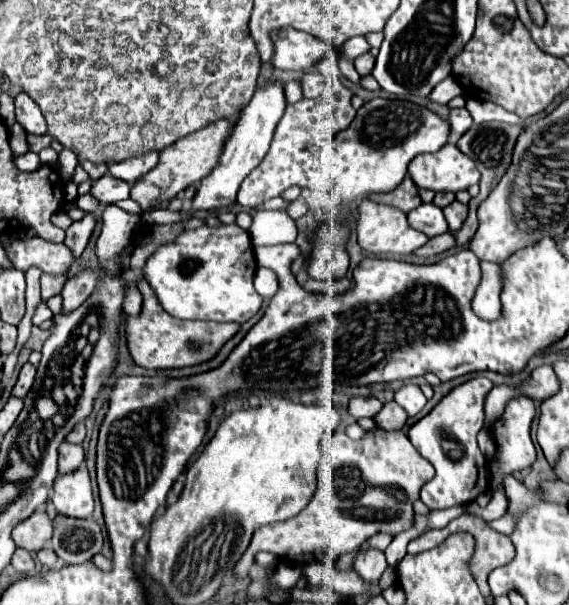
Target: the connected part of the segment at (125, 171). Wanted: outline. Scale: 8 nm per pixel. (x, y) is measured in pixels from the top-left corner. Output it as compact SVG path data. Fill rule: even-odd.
M147 153L145 157L129 157L127 161L111 163L109 173L127 183L135 183L143 173L149 173L159 159L159 153Z

